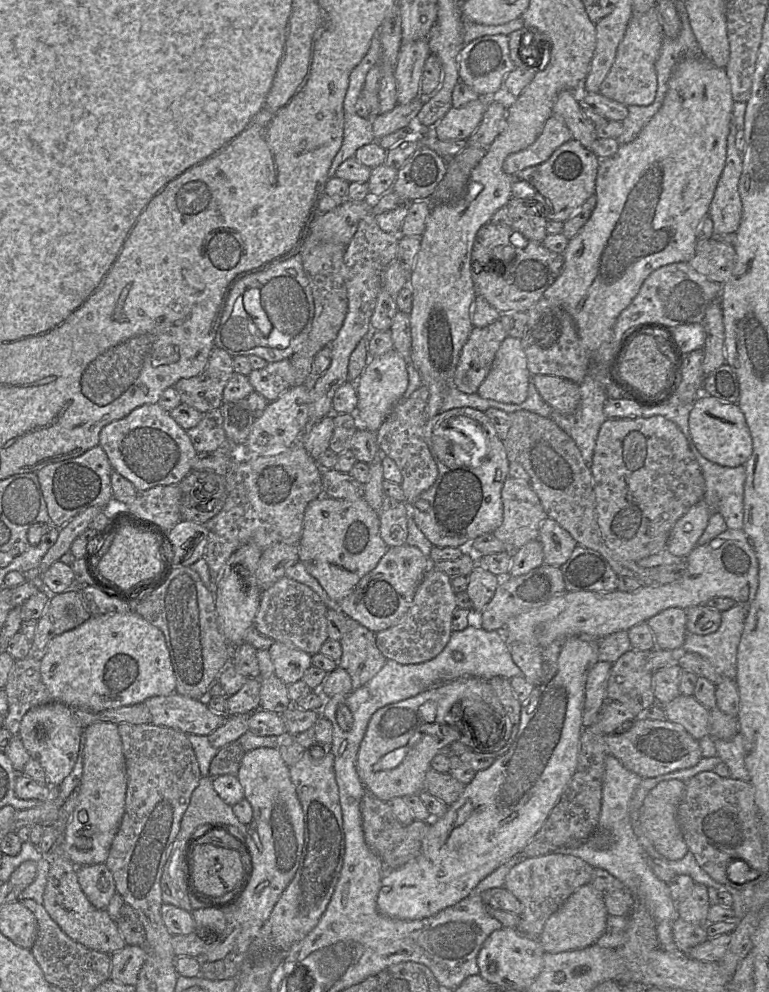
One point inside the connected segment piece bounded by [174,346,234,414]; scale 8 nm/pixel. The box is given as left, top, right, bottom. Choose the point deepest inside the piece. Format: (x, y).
(204, 392)

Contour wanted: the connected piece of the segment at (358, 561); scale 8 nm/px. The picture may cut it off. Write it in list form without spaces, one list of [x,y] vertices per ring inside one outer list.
[[[322,495],[306,507],[298,544],[299,562],[320,583],[329,598],[340,605],[387,552],[389,547],[380,537],[379,528],[378,512],[364,498],[349,501]]]

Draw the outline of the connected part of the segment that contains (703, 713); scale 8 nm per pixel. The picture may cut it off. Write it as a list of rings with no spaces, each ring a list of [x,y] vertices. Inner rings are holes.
[[[680,694],[671,702],[661,706],[667,720],[684,727],[696,740],[709,736],[709,711],[694,696]]]

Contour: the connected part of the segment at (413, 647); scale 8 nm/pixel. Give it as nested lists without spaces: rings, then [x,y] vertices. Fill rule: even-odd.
[[[430,567],[402,620],[395,626],[376,633],[377,648],[387,659],[399,664],[419,664],[429,661],[440,654],[449,642],[452,616],[457,608],[451,578],[444,572]]]

